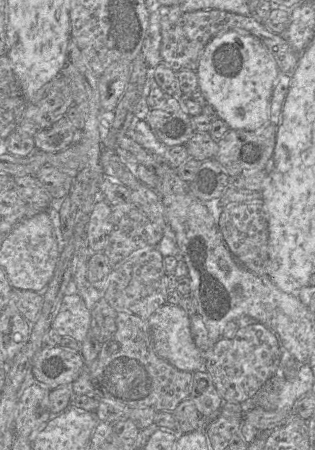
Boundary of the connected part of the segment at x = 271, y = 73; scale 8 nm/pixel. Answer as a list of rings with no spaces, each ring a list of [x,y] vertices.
[[[227,30],[210,40],[196,70],[198,89],[229,129],[256,130],[266,123],[275,81],[280,74],[276,61],[255,36]]]

